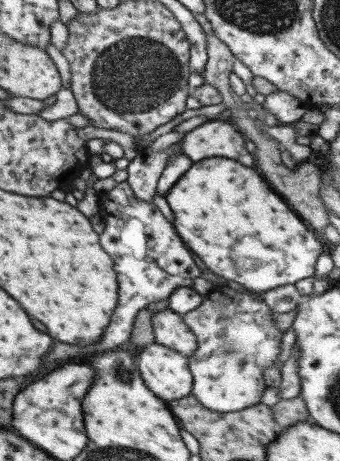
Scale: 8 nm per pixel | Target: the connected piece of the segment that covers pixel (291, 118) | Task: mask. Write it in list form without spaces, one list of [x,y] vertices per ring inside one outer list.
[[[276,90],[268,94],[261,104],[267,111],[276,117],[277,121],[294,125],[309,108],[304,102],[295,98],[292,94]]]

